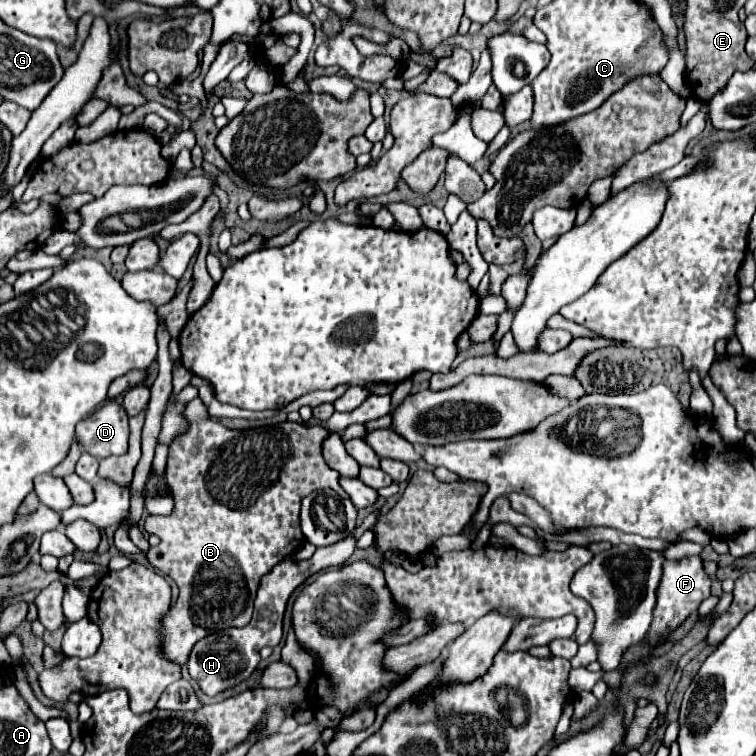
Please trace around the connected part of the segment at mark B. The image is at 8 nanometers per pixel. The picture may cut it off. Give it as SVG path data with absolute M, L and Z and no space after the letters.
M196 398L186 408L190 430L172 442L168 454L166 480L174 494L174 512L170 516L148 516L144 522L144 530L160 538L160 544L146 554L150 566L168 574L180 588L176 604L170 606L160 622L160 654L178 666L186 664L192 646L206 634L250 622L252 602L262 574L296 552L304 542L298 522L302 498L322 488L332 488L340 496L348 496L338 484L340 474L322 458L322 438L328 430L320 426L306 428L290 420L274 426L232 430L208 416L192 424L192 408L204 408L202 400Z

